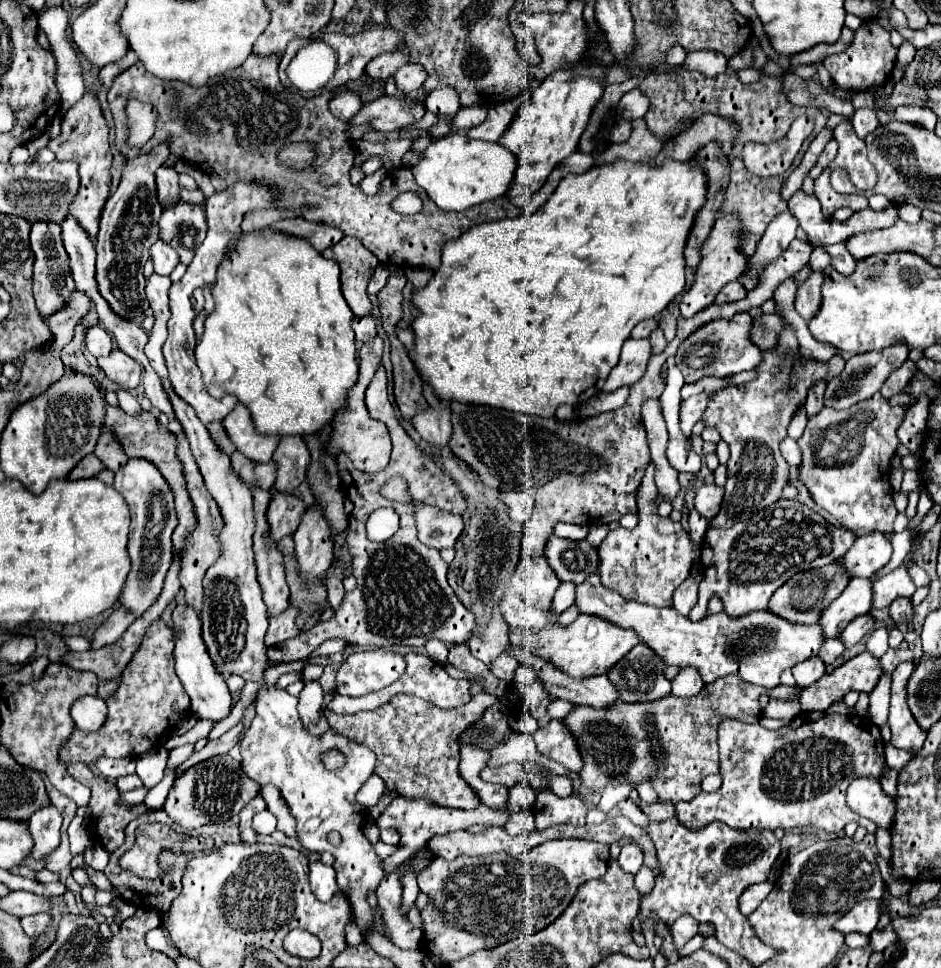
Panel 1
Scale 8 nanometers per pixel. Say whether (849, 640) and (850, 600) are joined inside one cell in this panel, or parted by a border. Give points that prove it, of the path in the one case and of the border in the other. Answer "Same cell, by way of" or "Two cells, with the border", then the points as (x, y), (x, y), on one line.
Two cells, with the border (840, 637), (846, 626), (856, 616), (870, 613)

